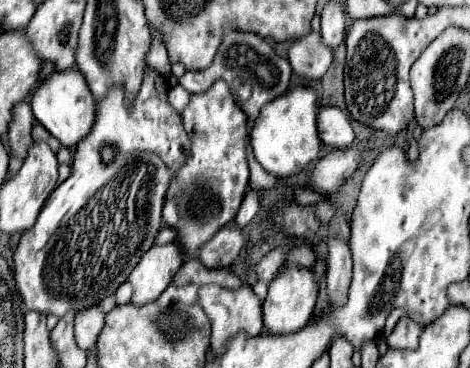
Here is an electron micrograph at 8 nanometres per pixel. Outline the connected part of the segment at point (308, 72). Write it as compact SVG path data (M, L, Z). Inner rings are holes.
M309 32L297 42L297 46L299 54L289 54L293 72L307 80L323 78L333 60L333 52L323 44L319 32Z

